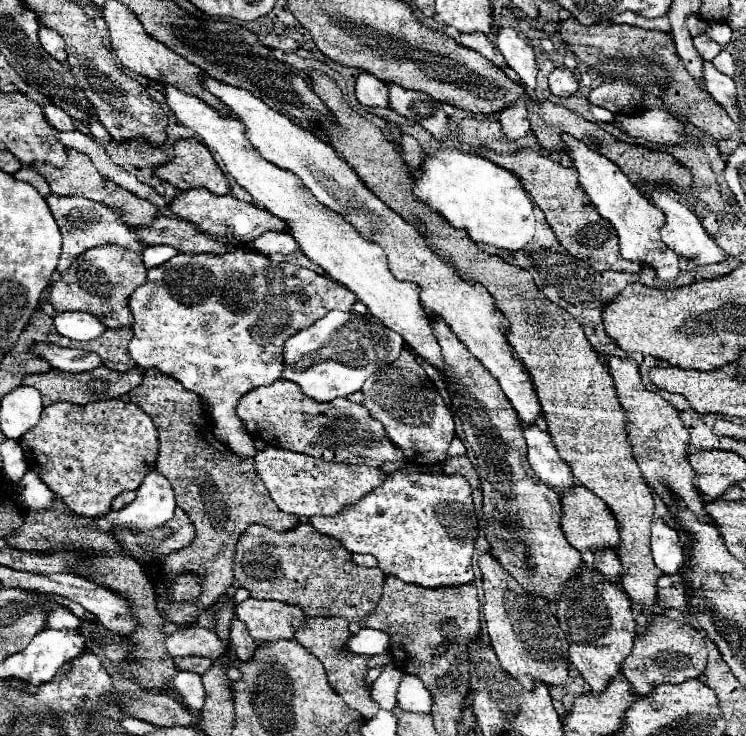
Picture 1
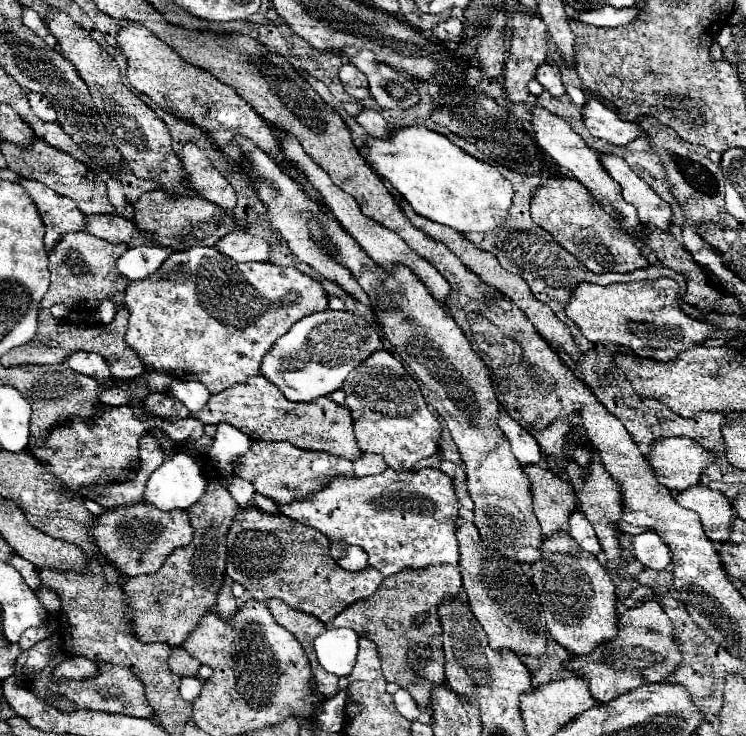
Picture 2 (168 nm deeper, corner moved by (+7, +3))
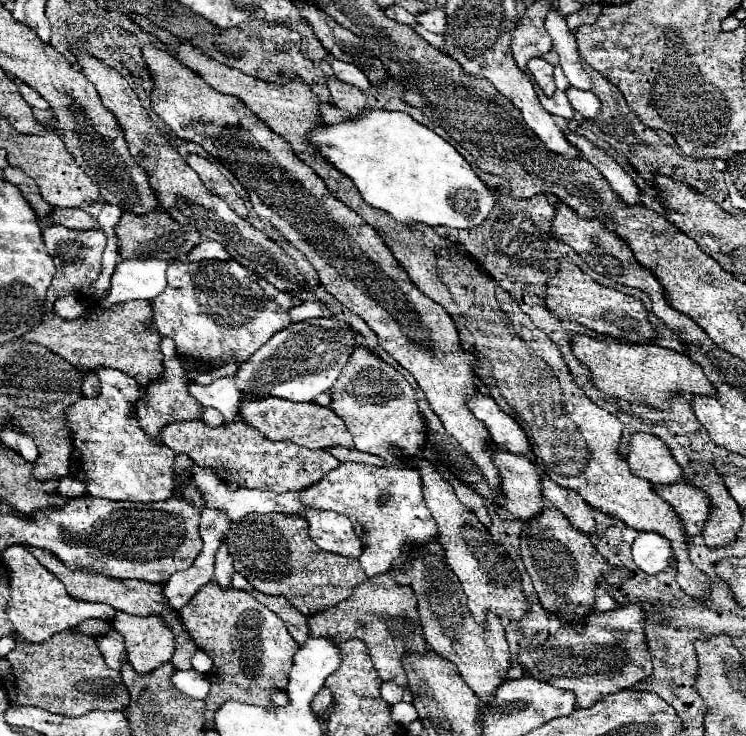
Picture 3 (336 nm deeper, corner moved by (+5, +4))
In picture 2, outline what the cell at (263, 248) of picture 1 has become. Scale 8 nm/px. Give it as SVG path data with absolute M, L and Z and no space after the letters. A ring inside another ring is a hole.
M243 231L227 233L225 237L221 237L221 241L217 241L215 247L217 247L217 251L221 251L223 255L231 257L237 263L241 263L241 261L265 261L269 257L269 249L271 249L265 239L247 235Z

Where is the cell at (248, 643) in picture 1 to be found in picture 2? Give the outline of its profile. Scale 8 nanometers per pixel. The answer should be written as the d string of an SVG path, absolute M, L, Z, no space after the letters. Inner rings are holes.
M221 583L221 587L219 587L219 591L217 591L217 603L215 603L215 607L213 607L221 617L229 617L229 615L233 615L235 611L237 611L237 601L235 601L235 597L231 595L231 585L229 583Z

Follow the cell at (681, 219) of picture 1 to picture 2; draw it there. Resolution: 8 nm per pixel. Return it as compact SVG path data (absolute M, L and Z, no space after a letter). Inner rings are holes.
M601 155L605 171L613 181L621 185L621 195L627 203L635 205L641 223L653 223L659 229L667 231L673 223L673 213L669 203L665 203L641 177L637 177L629 165L615 155Z

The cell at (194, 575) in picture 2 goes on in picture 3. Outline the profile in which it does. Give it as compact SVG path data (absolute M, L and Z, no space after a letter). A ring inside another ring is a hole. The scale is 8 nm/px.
M115 612L113 628L123 636L127 658L139 674L147 674L171 660L175 636L161 614L133 616L127 612Z

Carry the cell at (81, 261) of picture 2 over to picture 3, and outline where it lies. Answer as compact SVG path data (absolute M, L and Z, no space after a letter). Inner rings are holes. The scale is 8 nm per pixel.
M51 224L43 230L43 242L57 266L45 300L53 304L57 298L63 296L75 296L79 300L91 298L93 282L101 276L101 254L107 244L107 236L103 234L103 230L71 230L59 224Z

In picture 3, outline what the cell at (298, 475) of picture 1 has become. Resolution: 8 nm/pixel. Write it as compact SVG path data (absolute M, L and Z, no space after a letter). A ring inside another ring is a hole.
M201 420L177 422L163 428L163 440L173 452L187 452L197 466L215 468L217 476L225 482L237 482L243 488L271 490L277 494L309 488L341 464L327 450L309 450L293 442L271 442L241 422L219 428L211 428Z

